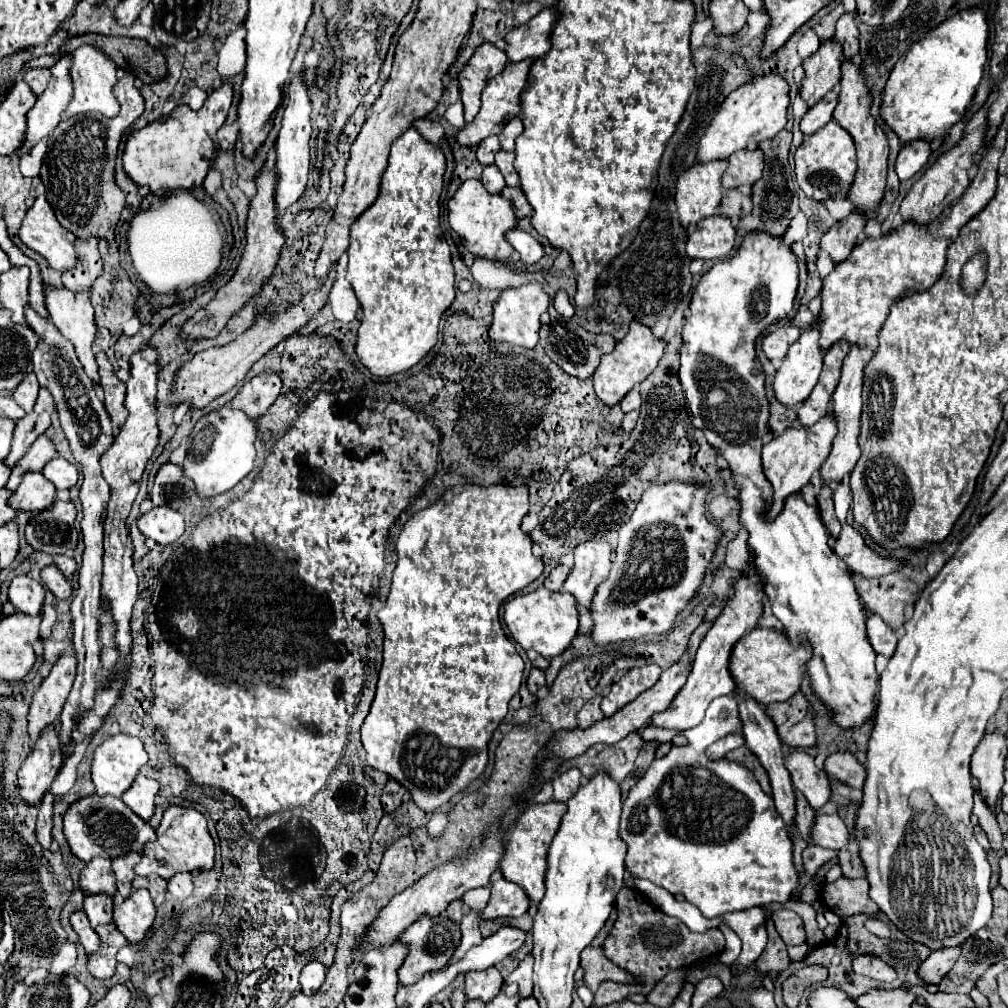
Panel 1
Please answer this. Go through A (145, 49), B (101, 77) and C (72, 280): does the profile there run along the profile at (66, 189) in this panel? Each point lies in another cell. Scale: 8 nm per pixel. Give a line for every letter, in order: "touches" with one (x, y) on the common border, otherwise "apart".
A: touches (133, 72)
B: touches (100, 112)
C: touches (88, 236)

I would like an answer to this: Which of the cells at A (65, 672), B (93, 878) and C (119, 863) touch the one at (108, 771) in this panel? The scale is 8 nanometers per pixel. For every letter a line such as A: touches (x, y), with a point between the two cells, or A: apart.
A: apart
B: apart
C: apart

